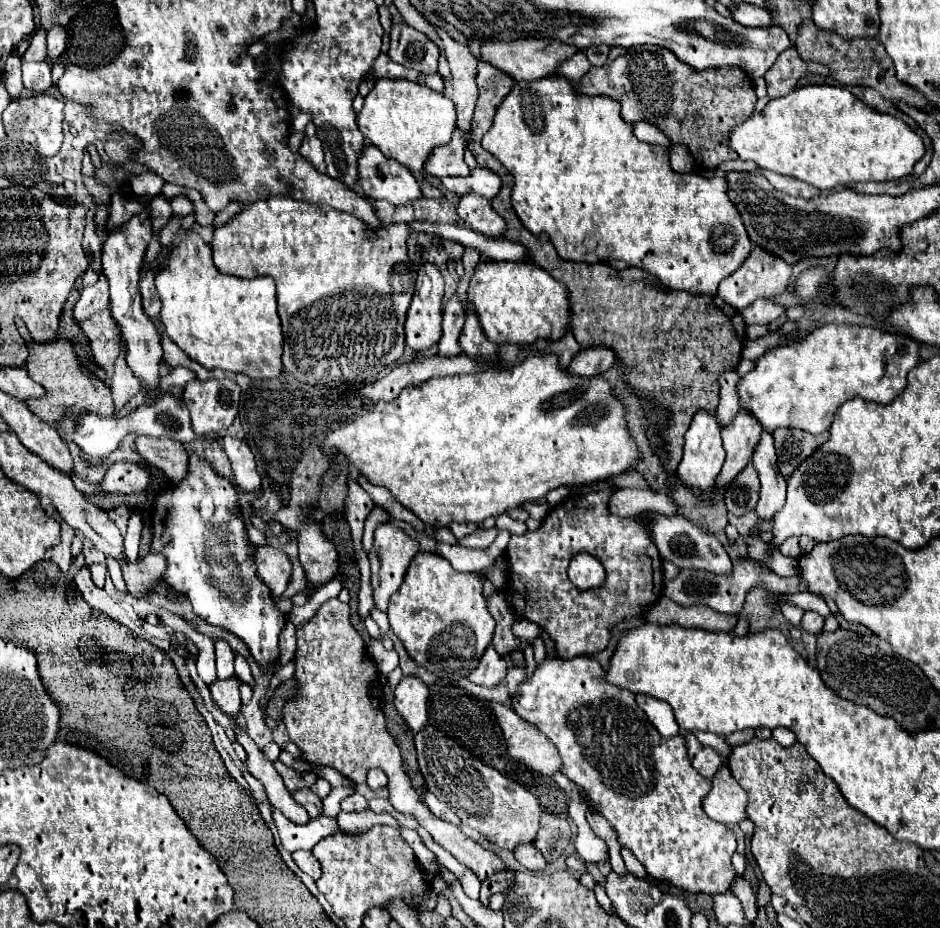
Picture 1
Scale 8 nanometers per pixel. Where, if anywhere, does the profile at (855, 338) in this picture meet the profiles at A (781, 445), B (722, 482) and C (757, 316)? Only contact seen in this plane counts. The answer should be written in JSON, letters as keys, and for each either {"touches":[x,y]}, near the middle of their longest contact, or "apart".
{"A":{"touches":[801,430]},"B":{"touches":[753,418]},"C":"apart"}

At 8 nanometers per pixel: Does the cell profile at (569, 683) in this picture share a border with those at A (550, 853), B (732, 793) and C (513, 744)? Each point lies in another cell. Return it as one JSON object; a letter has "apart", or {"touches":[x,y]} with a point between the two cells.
{"A":"apart","B":{"touches":[707,814]},"C":{"touches":[539,731]}}

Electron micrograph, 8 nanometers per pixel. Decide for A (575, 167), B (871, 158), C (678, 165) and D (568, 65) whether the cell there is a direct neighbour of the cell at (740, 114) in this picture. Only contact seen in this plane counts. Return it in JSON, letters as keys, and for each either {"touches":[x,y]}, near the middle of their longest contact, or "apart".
{"A":{"touches":[607,97]},"B":{"touches":[734,127]},"C":{"touches":[689,152]},"D":{"touches":[582,75]}}

